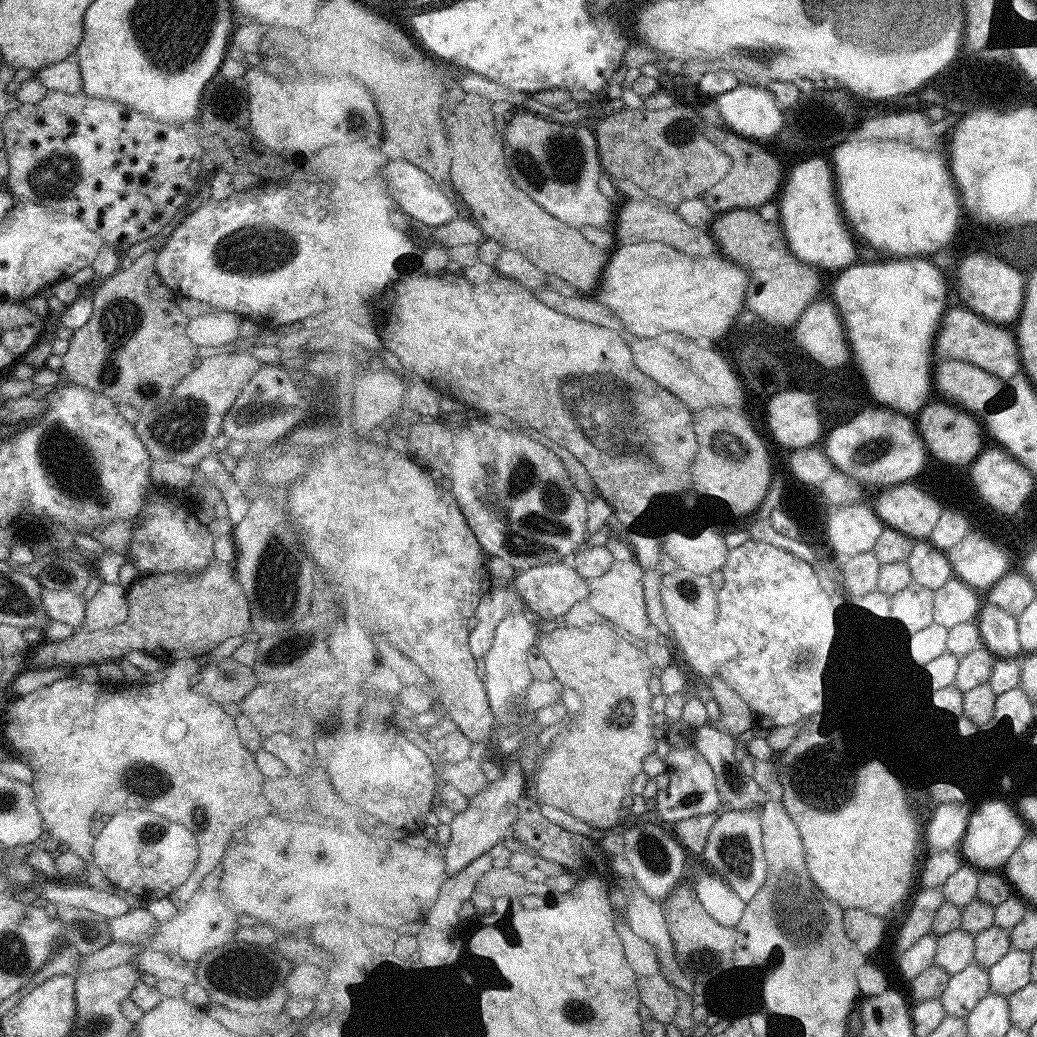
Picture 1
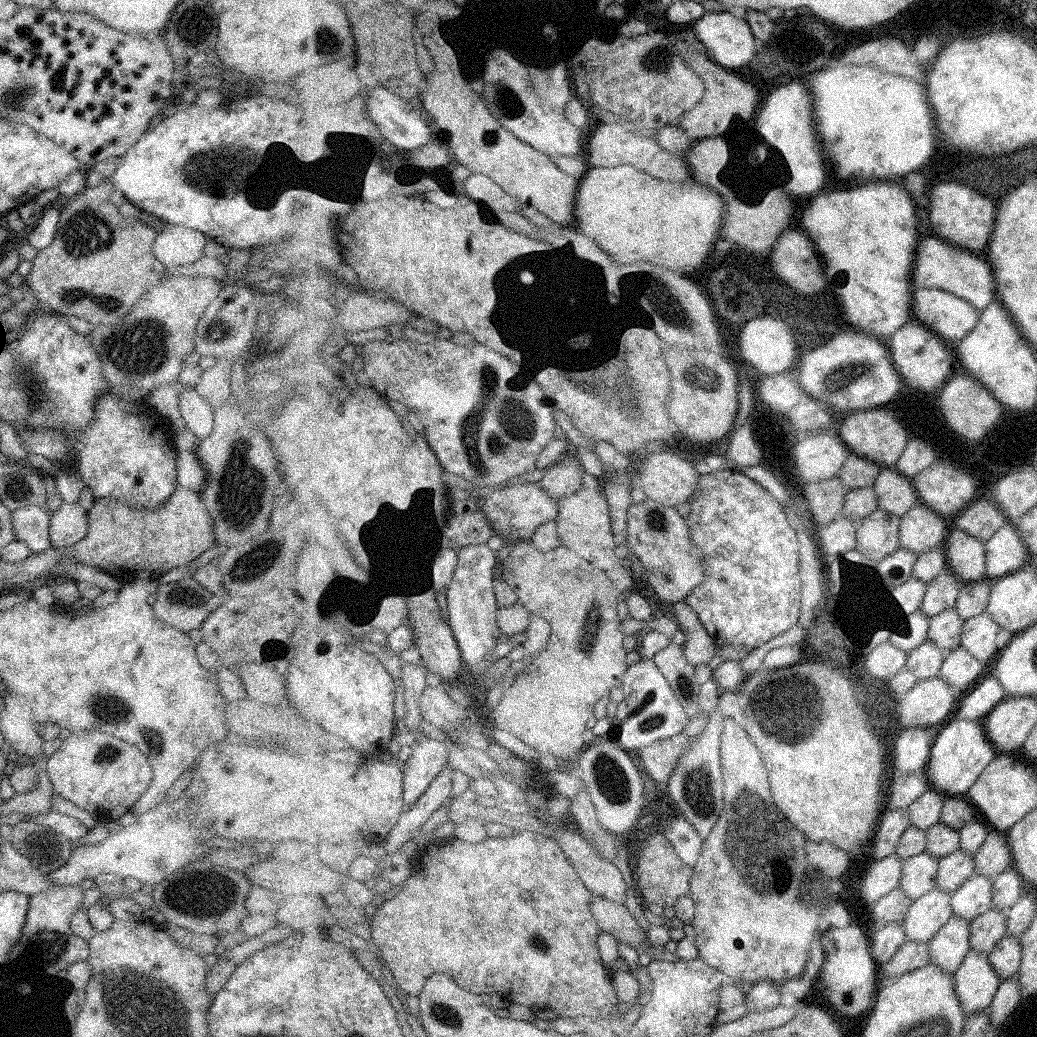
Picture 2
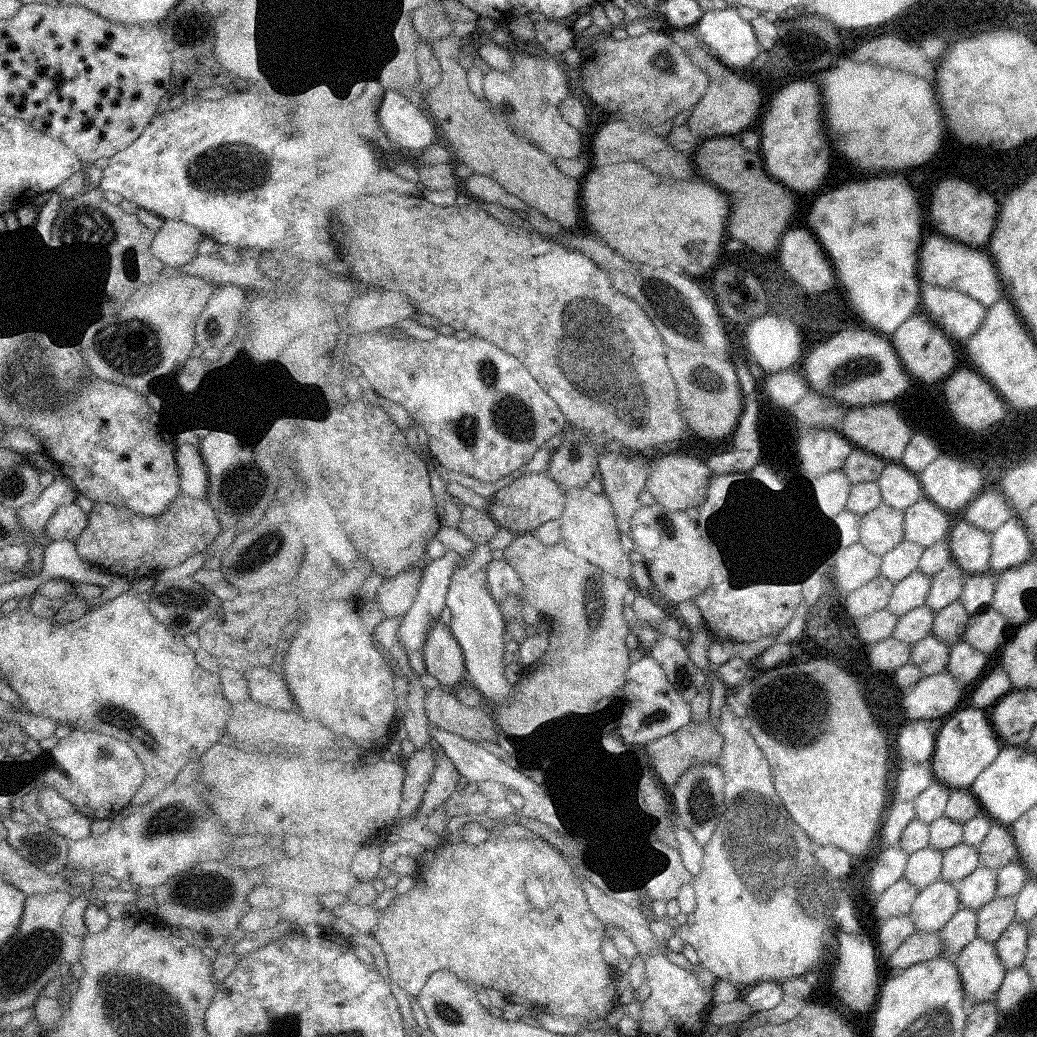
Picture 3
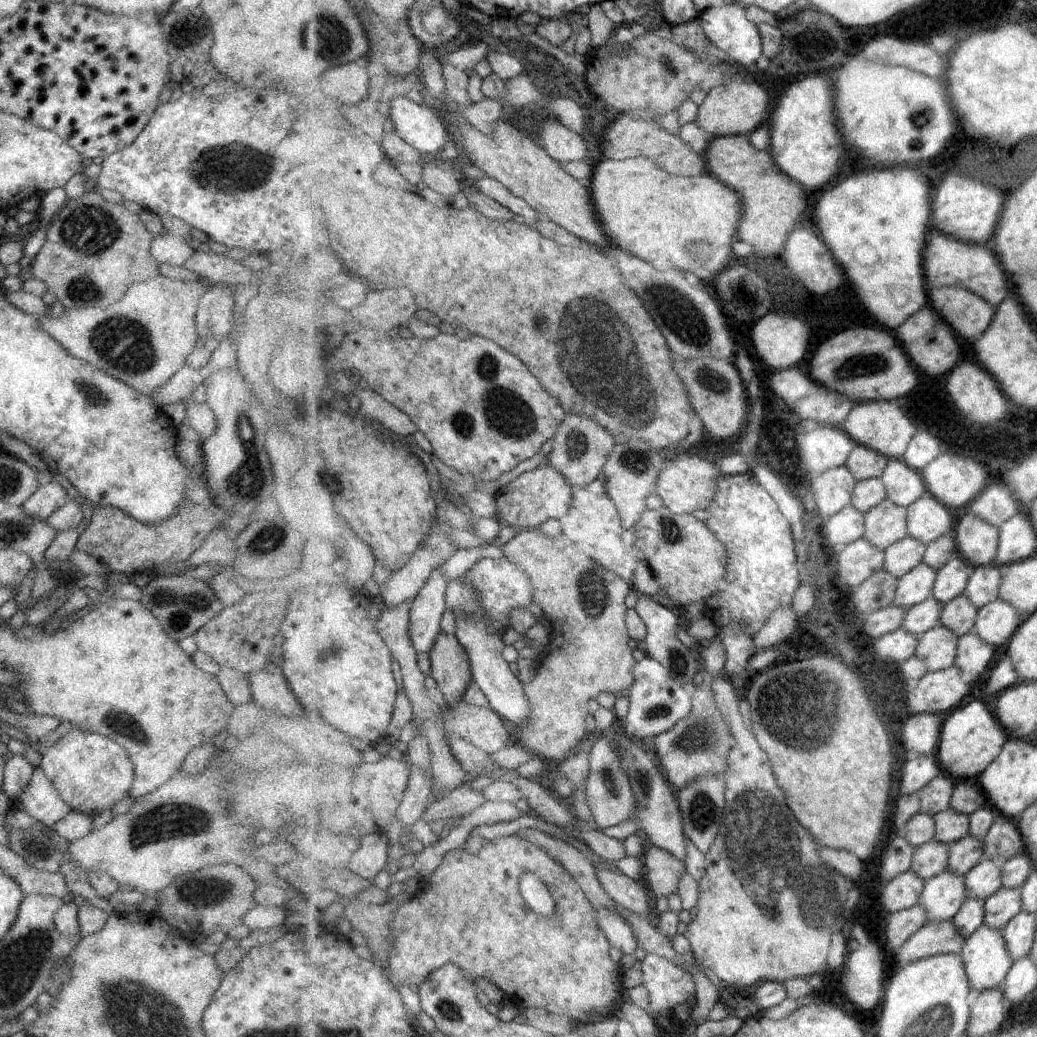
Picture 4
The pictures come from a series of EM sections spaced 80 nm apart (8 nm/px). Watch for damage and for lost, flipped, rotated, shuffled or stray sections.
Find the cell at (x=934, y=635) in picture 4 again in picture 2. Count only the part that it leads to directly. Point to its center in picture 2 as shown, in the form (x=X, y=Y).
(x=926, y=661)

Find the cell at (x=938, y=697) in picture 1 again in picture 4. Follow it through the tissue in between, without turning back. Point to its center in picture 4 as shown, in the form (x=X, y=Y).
(x=926, y=616)

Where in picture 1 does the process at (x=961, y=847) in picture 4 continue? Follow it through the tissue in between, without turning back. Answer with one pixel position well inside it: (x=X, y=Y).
(x=991, y=947)

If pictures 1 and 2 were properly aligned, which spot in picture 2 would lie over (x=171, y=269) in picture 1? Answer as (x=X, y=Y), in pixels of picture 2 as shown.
(x=139, y=189)

